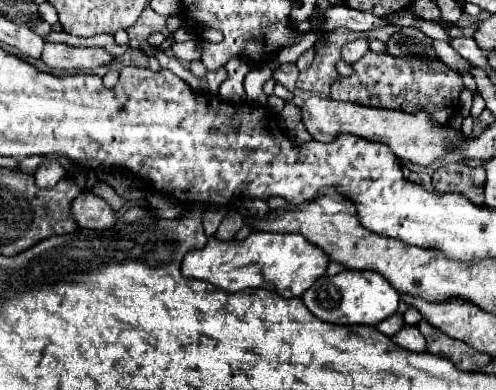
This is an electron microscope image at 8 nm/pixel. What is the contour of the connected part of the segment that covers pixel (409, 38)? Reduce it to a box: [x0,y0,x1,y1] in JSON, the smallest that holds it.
[388,27,440,63]

